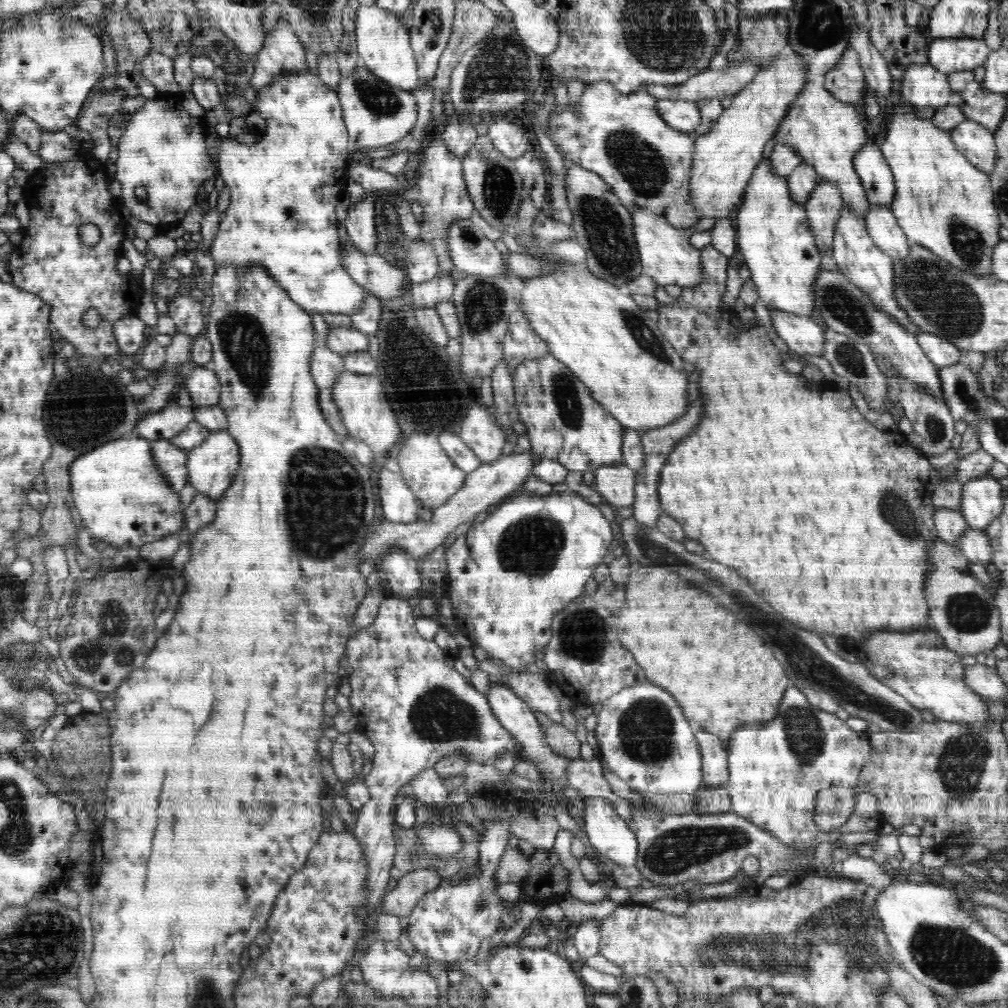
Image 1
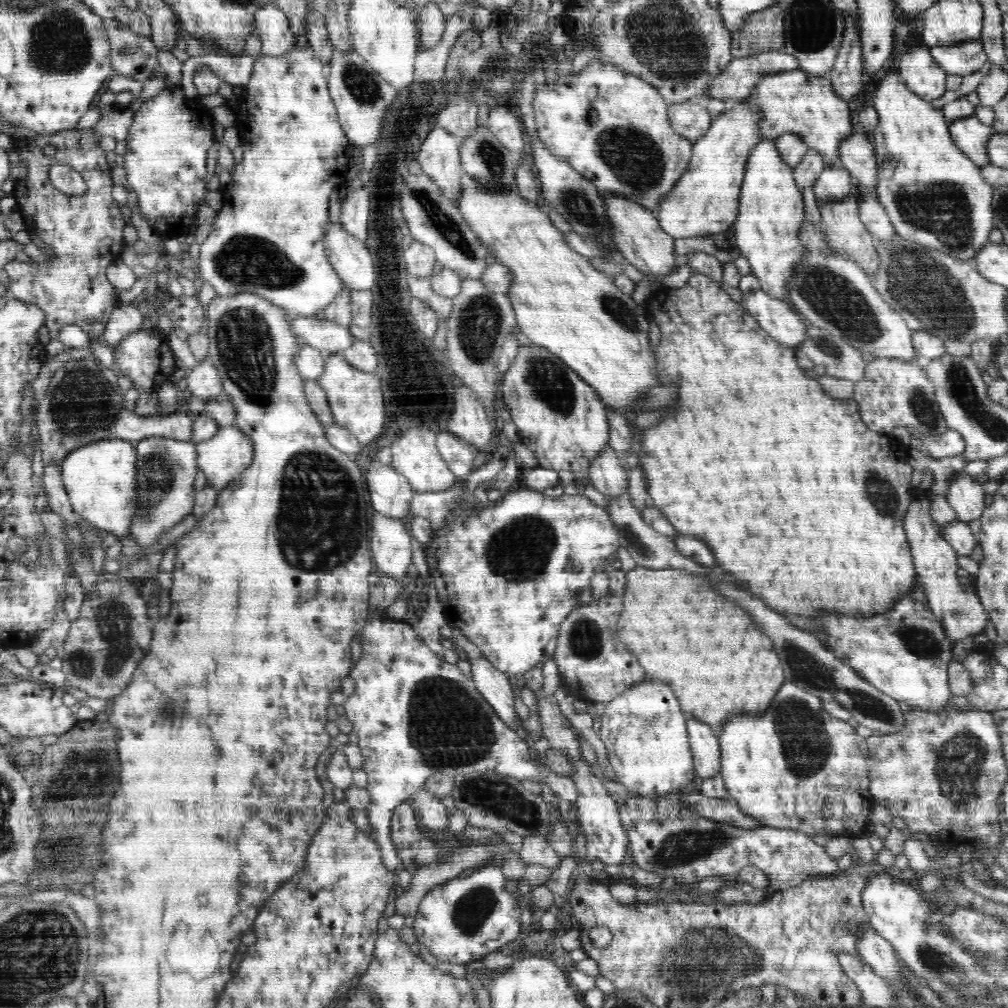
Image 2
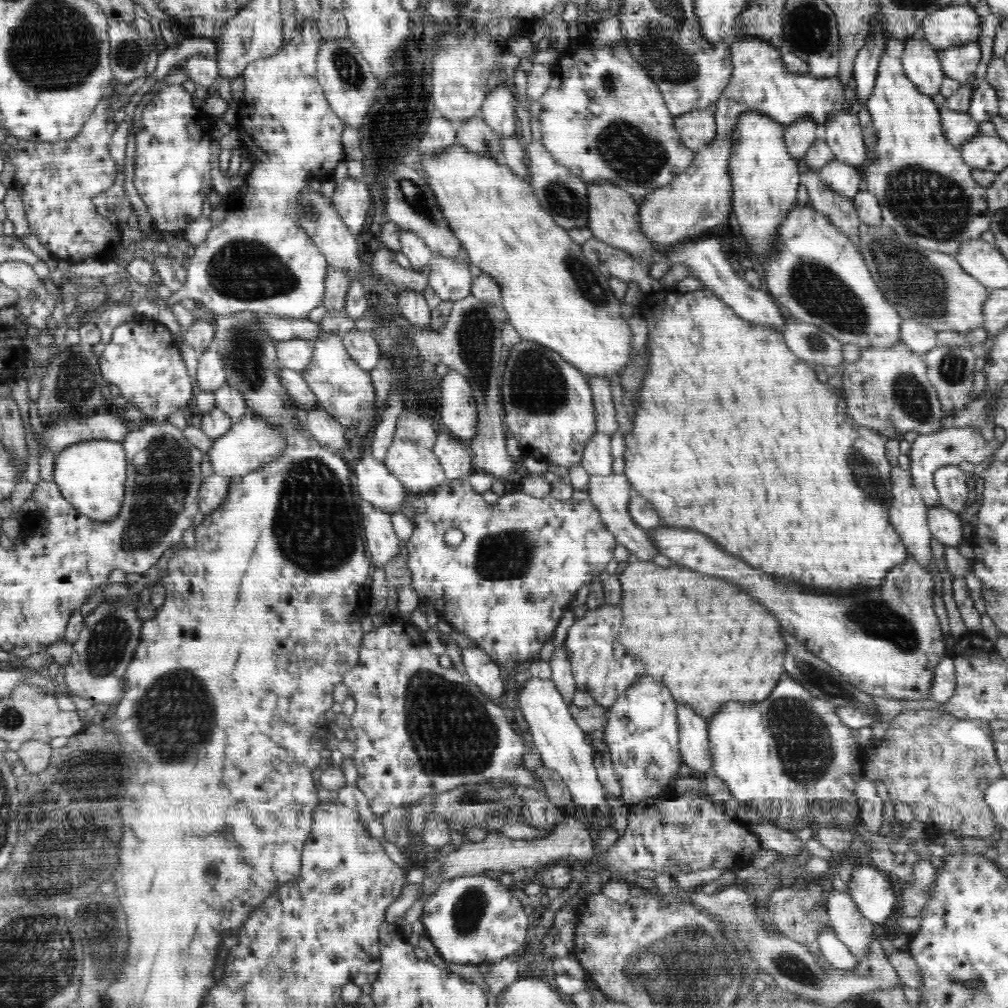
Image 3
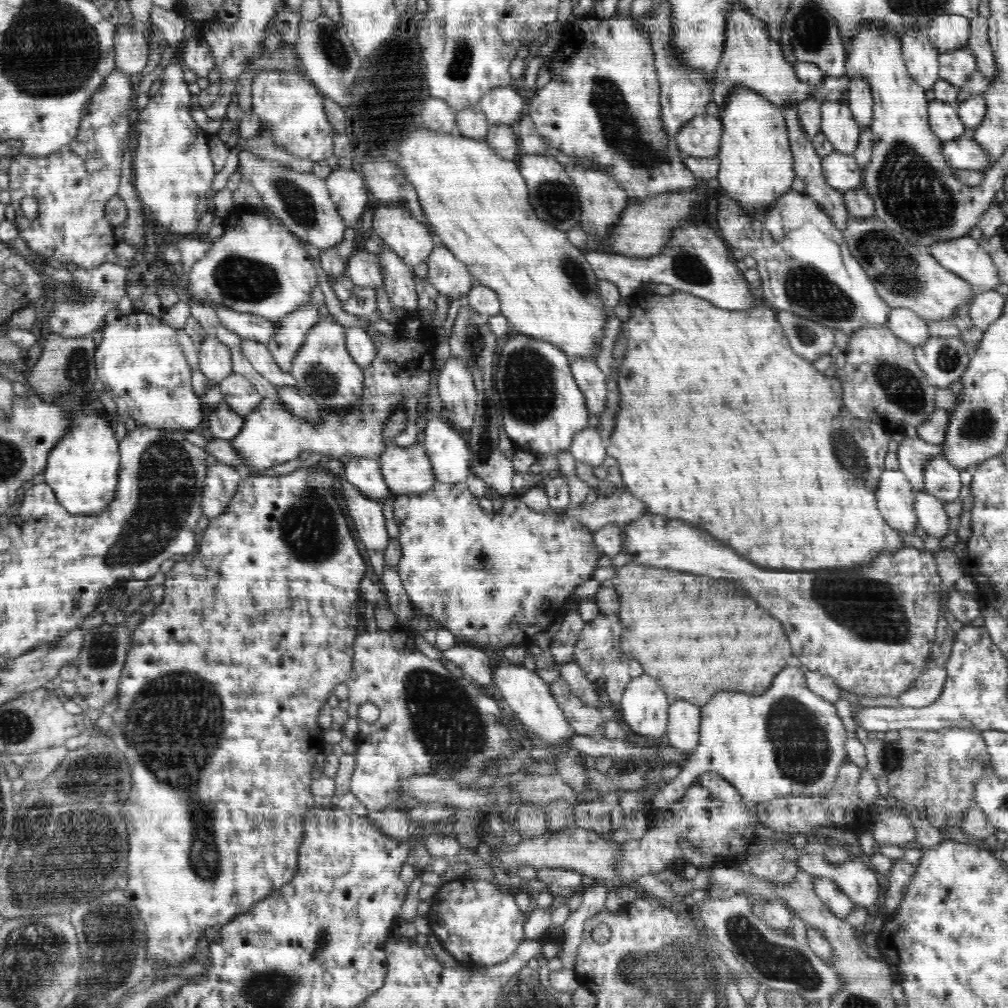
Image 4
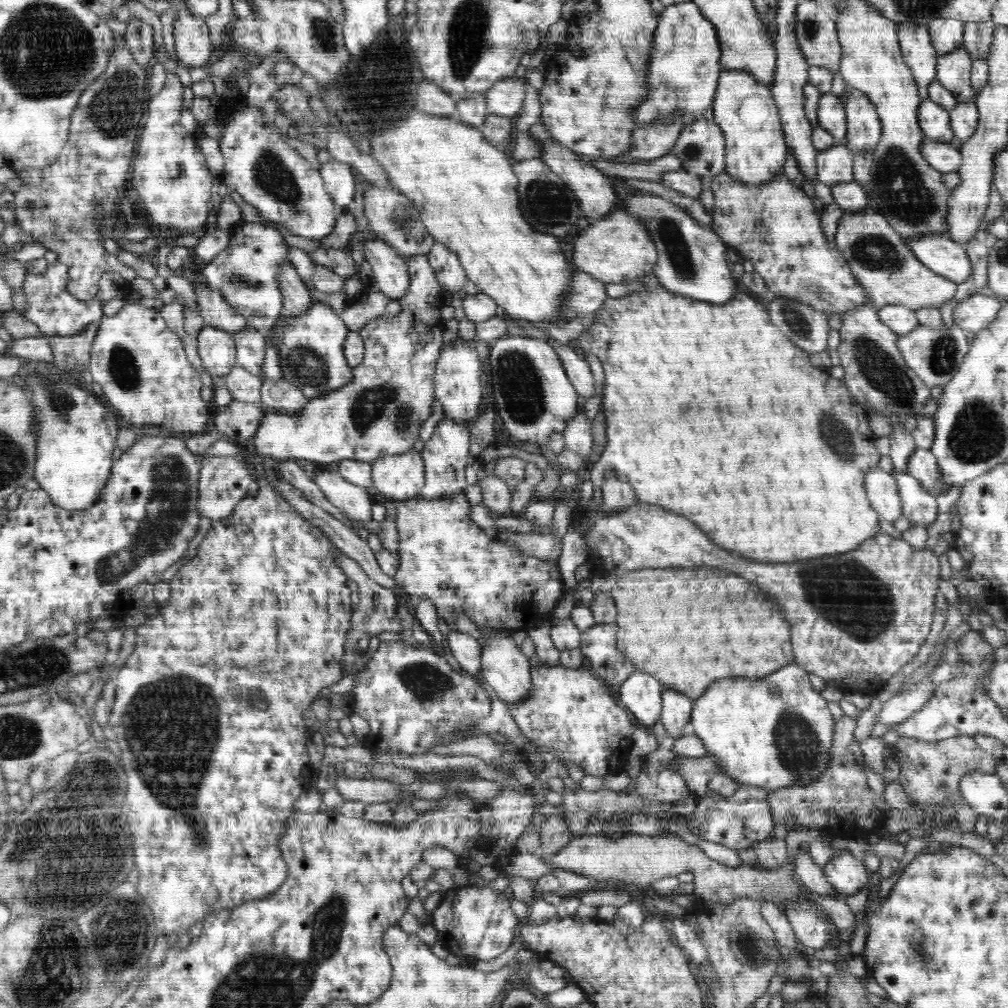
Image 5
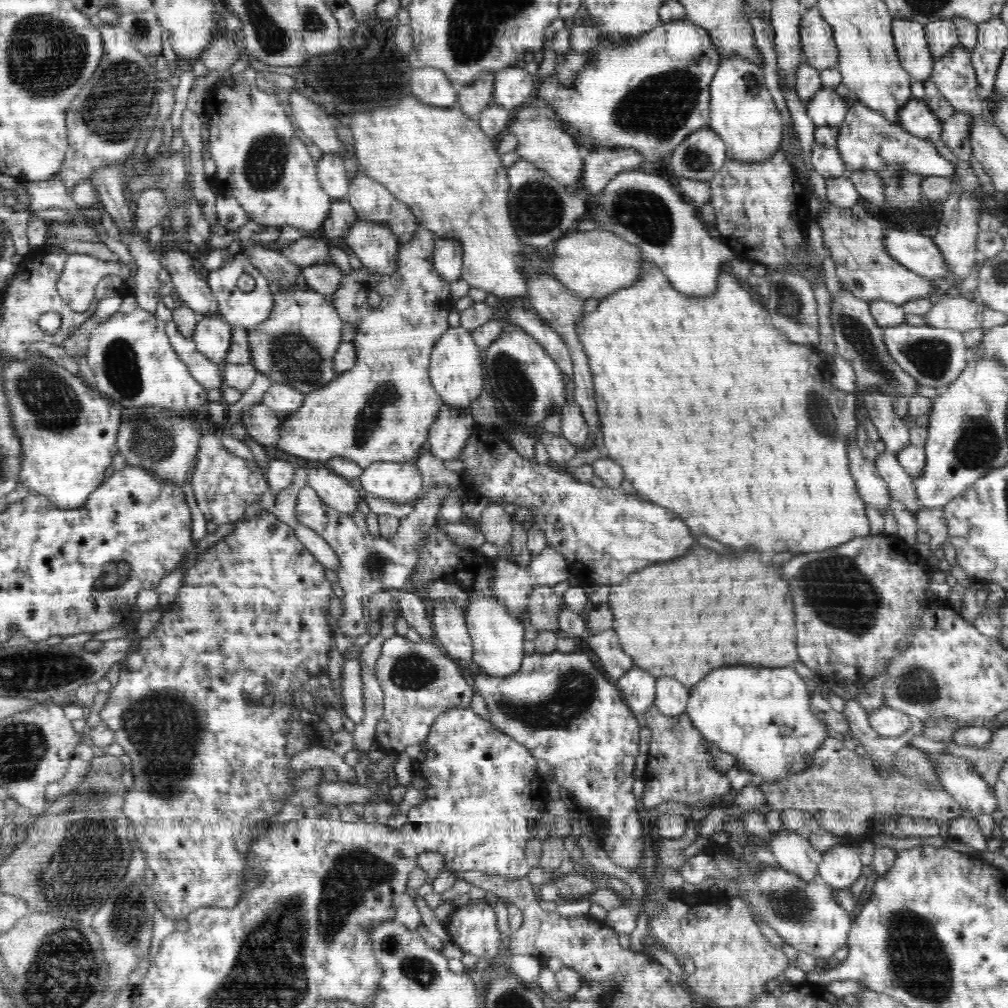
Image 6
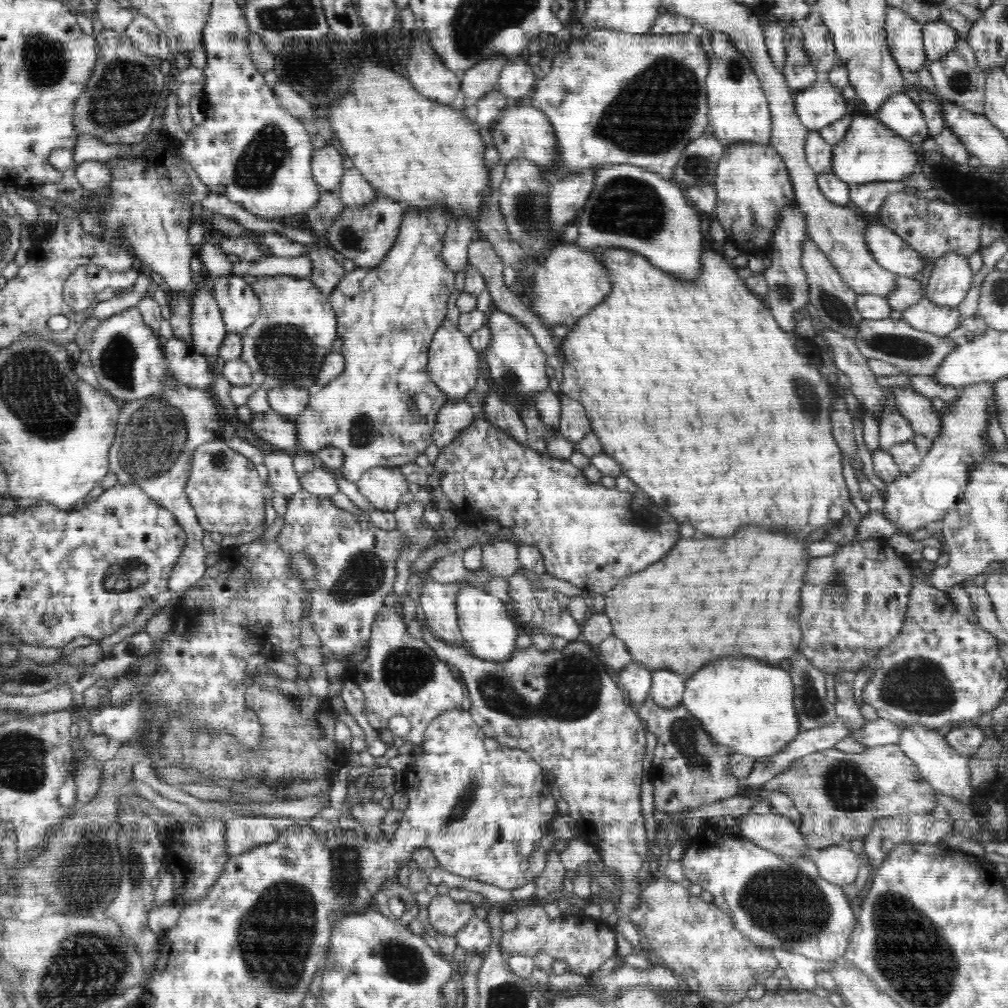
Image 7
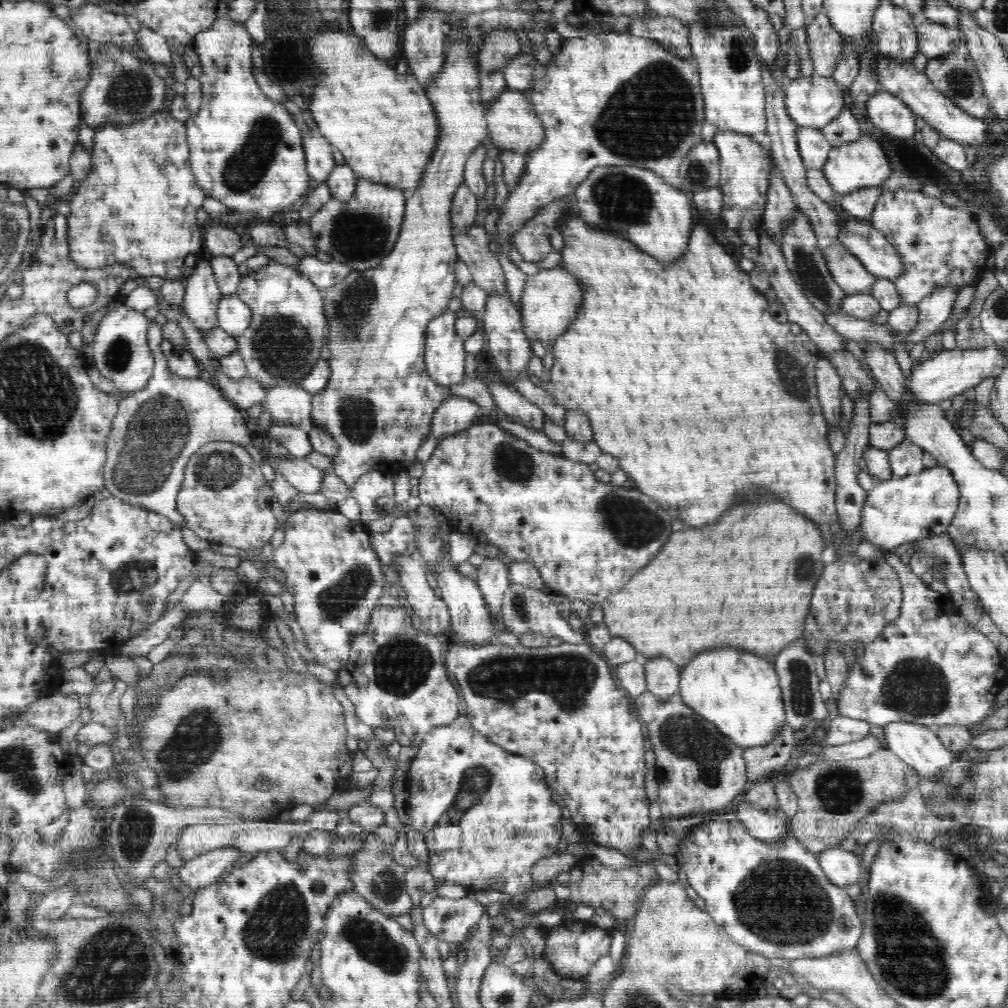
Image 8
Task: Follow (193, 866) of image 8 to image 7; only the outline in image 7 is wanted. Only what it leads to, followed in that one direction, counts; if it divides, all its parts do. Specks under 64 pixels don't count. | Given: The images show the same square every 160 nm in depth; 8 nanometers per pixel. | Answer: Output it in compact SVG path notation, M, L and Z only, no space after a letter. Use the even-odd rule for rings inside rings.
M230 818L225 821L227 855L244 854L260 844L278 840L278 836L294 824L291 818Z

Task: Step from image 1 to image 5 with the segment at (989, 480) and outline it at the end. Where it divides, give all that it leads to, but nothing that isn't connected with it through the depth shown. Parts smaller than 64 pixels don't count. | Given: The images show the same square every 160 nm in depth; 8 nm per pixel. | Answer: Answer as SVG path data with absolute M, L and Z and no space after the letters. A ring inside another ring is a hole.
M917 448L908 459L907 473L922 483L922 486L935 496L948 491L947 484L941 478L936 457L931 453L931 449Z

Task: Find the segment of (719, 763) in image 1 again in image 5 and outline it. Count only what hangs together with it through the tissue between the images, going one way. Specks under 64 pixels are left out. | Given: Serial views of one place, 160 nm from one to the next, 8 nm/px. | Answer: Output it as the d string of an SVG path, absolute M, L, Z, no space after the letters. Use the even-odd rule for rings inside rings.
M663 687L661 722L672 737L682 737L689 731L694 700L674 689Z

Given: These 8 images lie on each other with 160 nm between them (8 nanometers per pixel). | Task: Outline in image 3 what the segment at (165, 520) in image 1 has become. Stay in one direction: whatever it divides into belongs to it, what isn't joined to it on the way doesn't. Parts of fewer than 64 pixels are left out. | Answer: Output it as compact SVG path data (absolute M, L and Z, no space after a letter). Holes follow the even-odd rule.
M92 439L71 444L59 452L53 473L53 482L79 514L99 522L110 522L118 516L127 473L125 450L120 441Z

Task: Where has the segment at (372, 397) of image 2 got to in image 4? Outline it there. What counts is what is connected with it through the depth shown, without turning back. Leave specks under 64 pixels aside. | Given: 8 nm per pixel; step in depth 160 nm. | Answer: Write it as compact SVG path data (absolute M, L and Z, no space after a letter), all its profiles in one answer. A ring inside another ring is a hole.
M321 318L308 331L304 344L292 359L290 374L297 388L309 394L322 410L345 411L360 404L364 388L363 367L349 355L345 343L345 328L332 318Z

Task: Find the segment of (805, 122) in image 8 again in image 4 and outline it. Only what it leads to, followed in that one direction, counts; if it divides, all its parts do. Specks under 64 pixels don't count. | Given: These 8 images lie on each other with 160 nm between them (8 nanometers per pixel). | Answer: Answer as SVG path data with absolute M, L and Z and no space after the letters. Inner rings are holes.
M821 102L821 131L836 152L852 155L856 150L861 128L857 126L848 104Z

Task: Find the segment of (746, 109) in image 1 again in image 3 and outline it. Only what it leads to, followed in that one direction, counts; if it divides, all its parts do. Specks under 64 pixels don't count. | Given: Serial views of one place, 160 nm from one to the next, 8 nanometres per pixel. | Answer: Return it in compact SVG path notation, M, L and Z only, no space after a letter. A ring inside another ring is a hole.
M733 132L728 136L716 134L708 146L695 153L687 172L643 198L639 204L640 228L654 245L671 245L682 240L700 238L711 228L728 223L733 208L732 183L727 162L736 139Z

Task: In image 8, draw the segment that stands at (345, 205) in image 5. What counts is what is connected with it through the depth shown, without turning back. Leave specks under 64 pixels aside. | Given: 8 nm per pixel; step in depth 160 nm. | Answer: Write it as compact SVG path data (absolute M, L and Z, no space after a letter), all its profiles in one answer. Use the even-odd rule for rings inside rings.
M309 128L302 134L301 143L305 152L308 173L318 185L324 184L336 166L332 155L333 144L330 144L318 129Z

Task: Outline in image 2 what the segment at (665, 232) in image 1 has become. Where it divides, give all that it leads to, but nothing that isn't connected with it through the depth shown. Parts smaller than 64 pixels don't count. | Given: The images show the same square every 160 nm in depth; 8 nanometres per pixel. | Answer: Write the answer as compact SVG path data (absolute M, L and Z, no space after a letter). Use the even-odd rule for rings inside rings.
M608 197L605 199L605 213L611 222L611 239L619 254L625 261L635 266L644 275L654 275L659 280L678 269L674 267L676 254L674 238L666 234L657 221L654 210L643 207L624 197Z

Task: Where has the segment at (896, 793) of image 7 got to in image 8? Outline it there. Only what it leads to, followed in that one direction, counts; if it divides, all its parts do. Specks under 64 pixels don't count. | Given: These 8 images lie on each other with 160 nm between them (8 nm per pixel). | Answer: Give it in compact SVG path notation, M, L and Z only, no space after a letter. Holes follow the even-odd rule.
M880 748L863 759L818 760L803 769L797 767L785 778L798 798L798 812L789 818L790 836L796 837L810 852L818 855L853 836L860 819L878 804L900 802L907 790L918 787L920 776L890 749Z

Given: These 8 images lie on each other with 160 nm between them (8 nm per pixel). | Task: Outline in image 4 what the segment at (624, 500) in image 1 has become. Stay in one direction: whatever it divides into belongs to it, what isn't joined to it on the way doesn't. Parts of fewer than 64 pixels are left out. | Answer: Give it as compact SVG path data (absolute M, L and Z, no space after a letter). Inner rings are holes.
M586 427L574 435L569 446L572 456L592 468L602 465L607 456L605 440L599 430L594 427Z

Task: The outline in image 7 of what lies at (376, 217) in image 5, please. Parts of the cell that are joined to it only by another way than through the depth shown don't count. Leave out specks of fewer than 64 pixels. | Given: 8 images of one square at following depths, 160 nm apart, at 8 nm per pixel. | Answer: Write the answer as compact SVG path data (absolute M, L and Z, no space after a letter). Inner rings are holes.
M356 167L345 170L336 192L348 208L363 207L378 195Z

